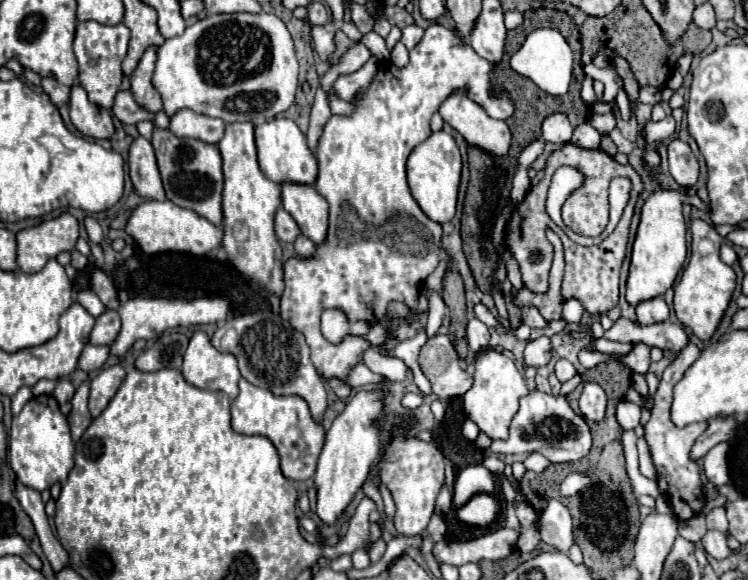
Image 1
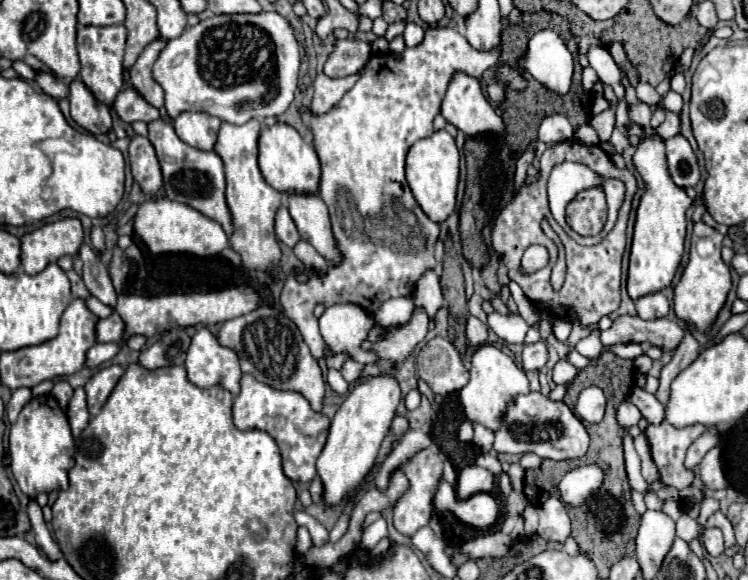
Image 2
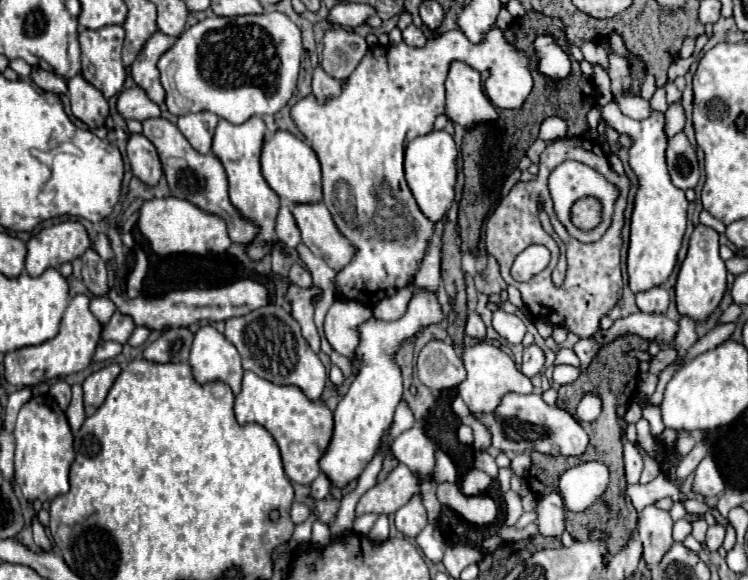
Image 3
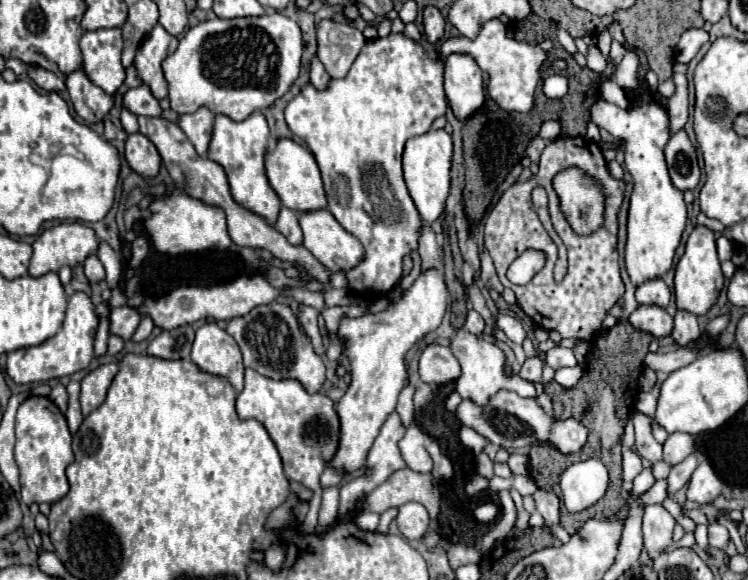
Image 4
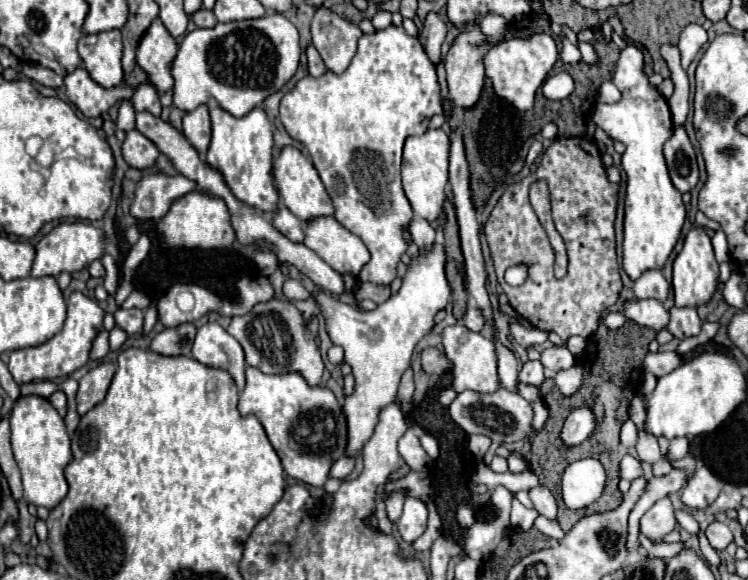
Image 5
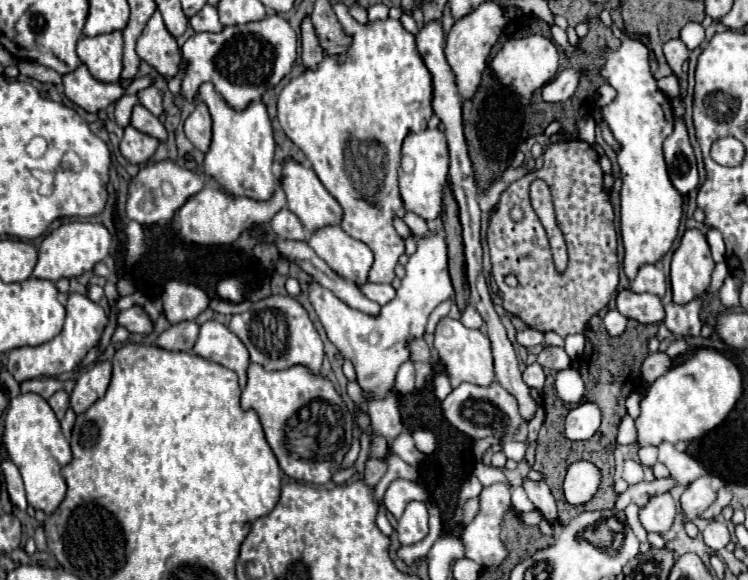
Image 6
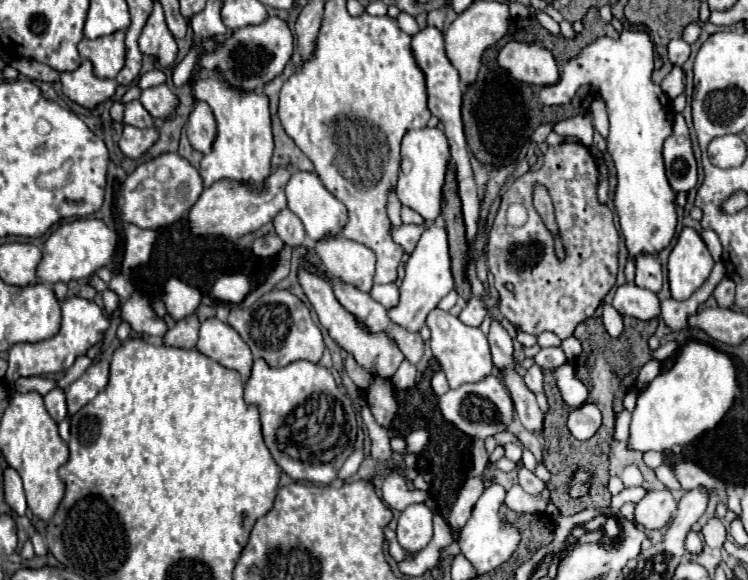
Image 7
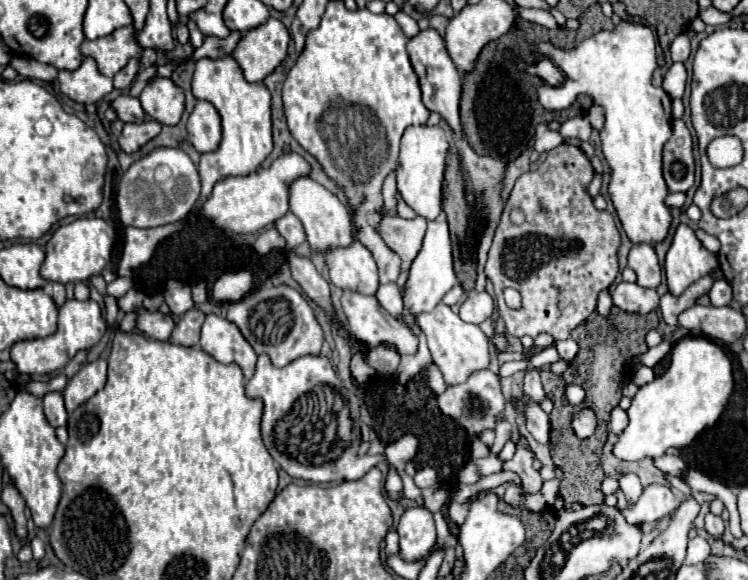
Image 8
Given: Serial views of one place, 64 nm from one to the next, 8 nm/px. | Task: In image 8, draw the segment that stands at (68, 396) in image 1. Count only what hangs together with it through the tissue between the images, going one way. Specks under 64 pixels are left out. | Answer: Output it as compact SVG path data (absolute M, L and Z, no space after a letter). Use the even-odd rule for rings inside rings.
M50 392L44 398L44 414L50 426L60 428L66 426L66 408L64 408L64 398L60 392Z

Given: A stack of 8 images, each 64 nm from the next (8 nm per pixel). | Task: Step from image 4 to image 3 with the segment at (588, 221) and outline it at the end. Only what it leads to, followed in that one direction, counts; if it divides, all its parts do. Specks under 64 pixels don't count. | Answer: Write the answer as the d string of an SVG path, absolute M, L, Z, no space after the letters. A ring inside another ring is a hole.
M570 160L564 162L564 164L560 164L560 166L550 174L550 194L552 194L552 200L554 200L556 216L558 216L560 222L566 226L566 230L568 230L572 236L576 236L578 240L596 242L596 240L600 240L600 236L608 230L610 220L612 220L612 204L614 204L614 200L616 200L616 186L612 186L608 180L604 180L604 176L600 176L596 170L592 170L592 168L588 168L588 166L580 164L580 162L570 162ZM586 196L596 198L596 200L600 202L600 206L602 206L602 220L600 220L598 228L594 228L594 230L590 230L590 232L584 232L584 230L576 228L576 226L572 224L570 216L571 207L574 202L576 202L576 200L582 200L582 198L586 198Z

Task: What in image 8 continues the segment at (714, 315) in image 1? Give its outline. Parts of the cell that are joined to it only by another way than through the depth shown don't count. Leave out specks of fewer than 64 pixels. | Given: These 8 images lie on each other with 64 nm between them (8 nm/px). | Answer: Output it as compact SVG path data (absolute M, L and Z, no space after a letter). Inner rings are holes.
M680 224L674 232L672 244L666 252L666 282L674 296L680 296L692 280L710 274L718 266L716 254L708 252L700 240L696 238L694 230L686 224Z

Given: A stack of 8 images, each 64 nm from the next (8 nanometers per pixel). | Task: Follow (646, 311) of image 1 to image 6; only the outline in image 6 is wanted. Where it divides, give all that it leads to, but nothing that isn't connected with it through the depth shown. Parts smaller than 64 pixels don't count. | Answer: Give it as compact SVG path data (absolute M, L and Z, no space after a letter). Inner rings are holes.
M644 264L638 270L638 276L630 282L630 288L636 288L636 292L652 292L656 296L664 296L666 292L664 272L656 264Z

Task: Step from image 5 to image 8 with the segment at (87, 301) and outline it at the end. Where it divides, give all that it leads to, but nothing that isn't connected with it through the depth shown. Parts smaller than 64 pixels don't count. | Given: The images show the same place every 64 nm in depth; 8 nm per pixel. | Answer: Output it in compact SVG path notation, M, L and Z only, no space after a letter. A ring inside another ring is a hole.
M68 300L62 308L60 308L60 316L58 316L58 330L46 338L34 338L34 340L22 340L16 342L10 350L12 360L18 368L20 374L28 374L28 376L42 376L42 374L50 374L54 370L60 370L62 366L68 364L68 360L80 352L80 350L88 350L94 344L100 342L102 334L106 330L106 322L102 318L102 310L94 300Z

